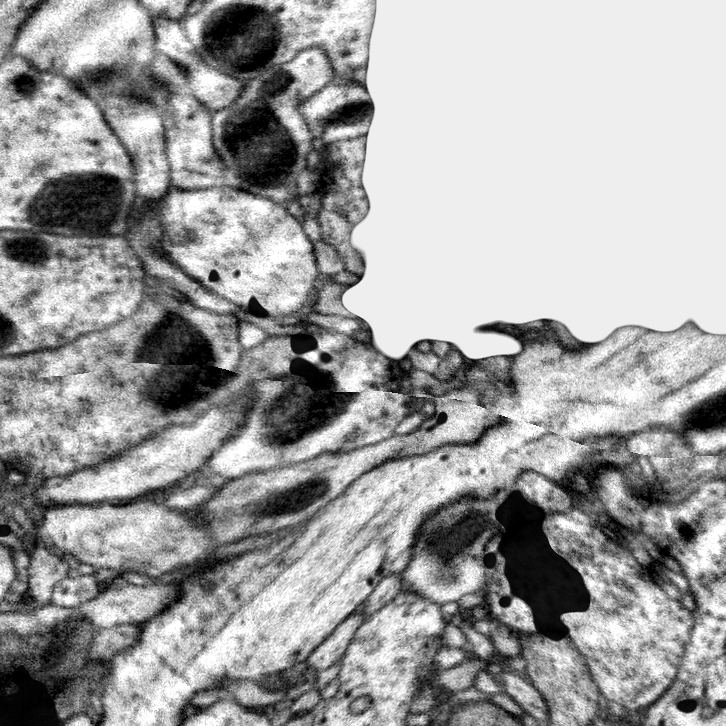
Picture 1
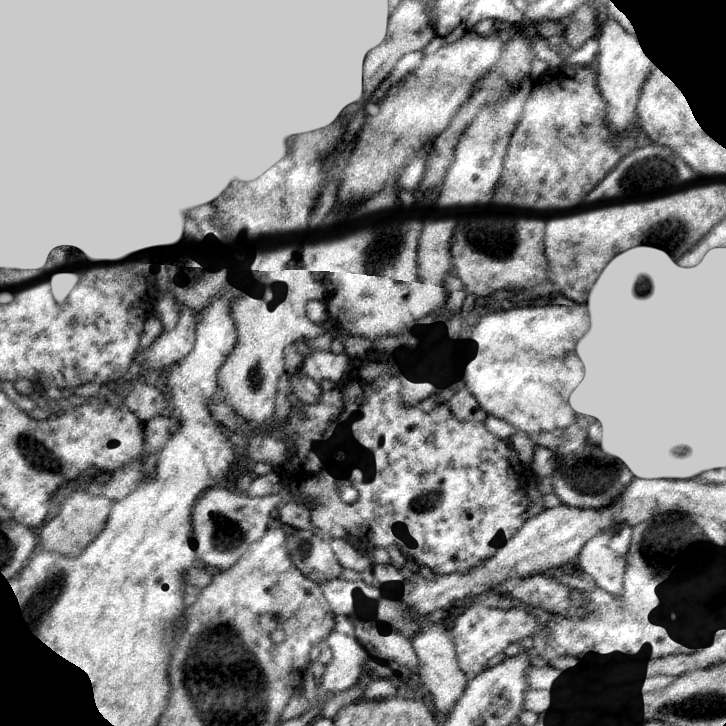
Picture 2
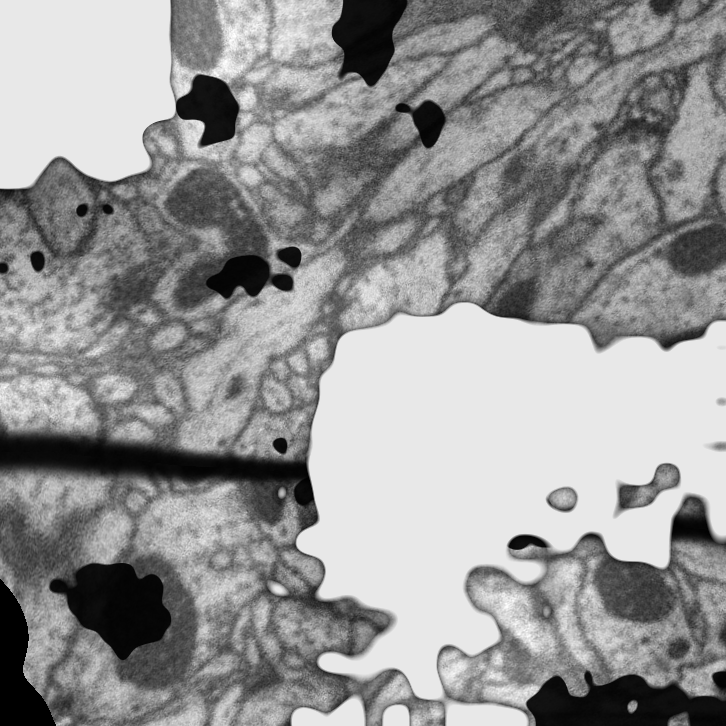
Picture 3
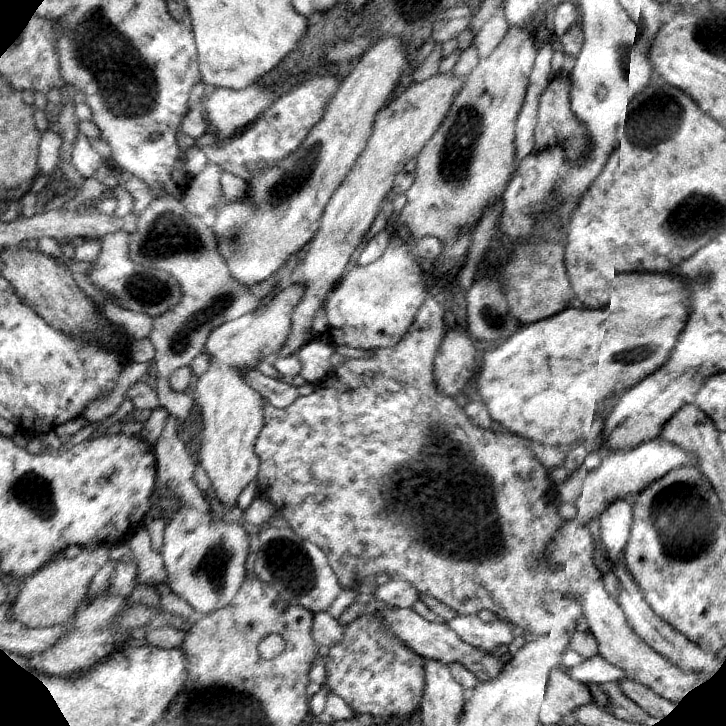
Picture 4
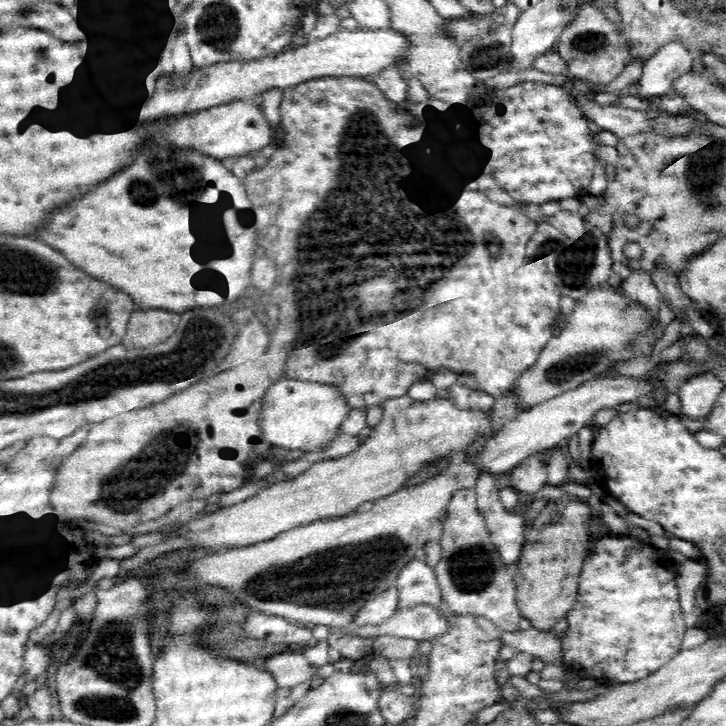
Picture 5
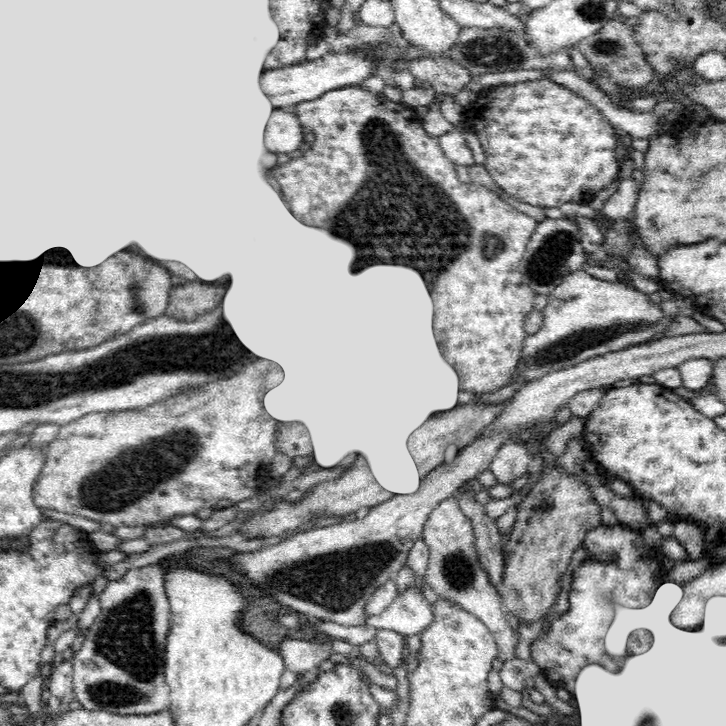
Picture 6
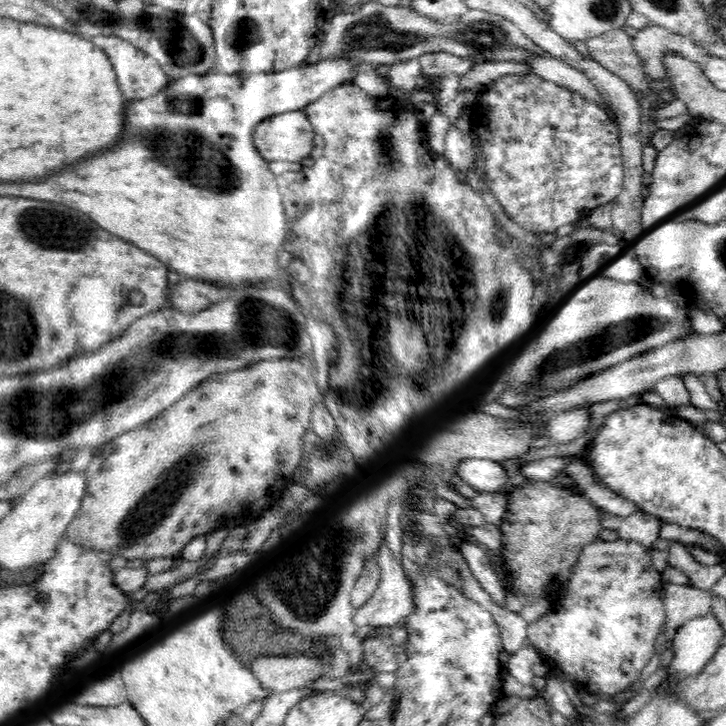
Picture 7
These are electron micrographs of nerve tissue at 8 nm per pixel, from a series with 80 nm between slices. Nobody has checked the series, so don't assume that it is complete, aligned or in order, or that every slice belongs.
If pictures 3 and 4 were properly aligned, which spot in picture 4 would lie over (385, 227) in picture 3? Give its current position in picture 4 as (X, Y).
(349, 237)

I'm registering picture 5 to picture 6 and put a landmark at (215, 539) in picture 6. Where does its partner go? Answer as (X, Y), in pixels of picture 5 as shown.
(211, 540)

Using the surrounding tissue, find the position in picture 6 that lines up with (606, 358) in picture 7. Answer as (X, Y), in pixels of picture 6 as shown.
(612, 346)

